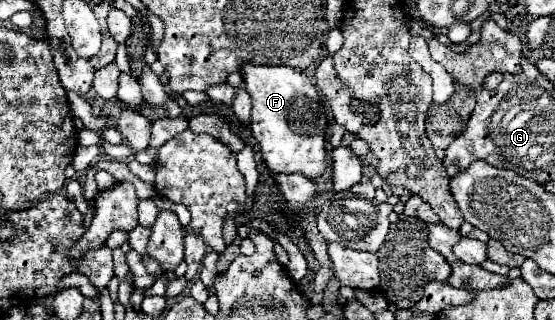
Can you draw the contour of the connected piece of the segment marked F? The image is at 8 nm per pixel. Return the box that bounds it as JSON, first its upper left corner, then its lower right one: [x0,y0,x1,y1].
[242,62,328,178]

